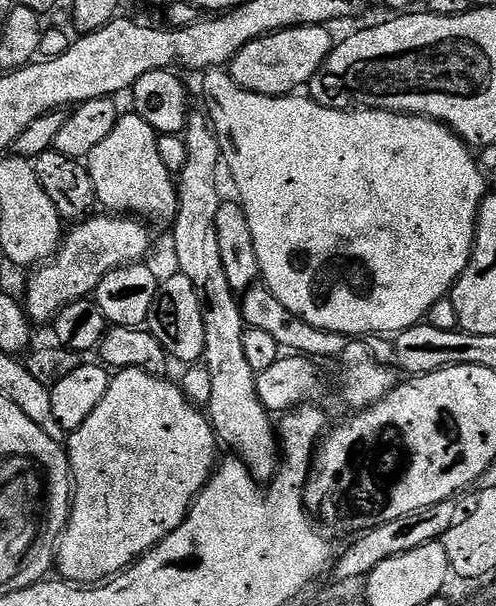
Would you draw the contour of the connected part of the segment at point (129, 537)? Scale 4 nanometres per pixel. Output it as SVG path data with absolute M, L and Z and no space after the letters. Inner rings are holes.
M140 369L118 371L111 378L104 401L92 409L92 417L69 432L64 446L70 456L74 492L70 519L56 548L56 571L63 580L98 585L122 574L180 526L194 498L213 475L220 459L220 440L209 418L186 398L177 382L168 380Z

